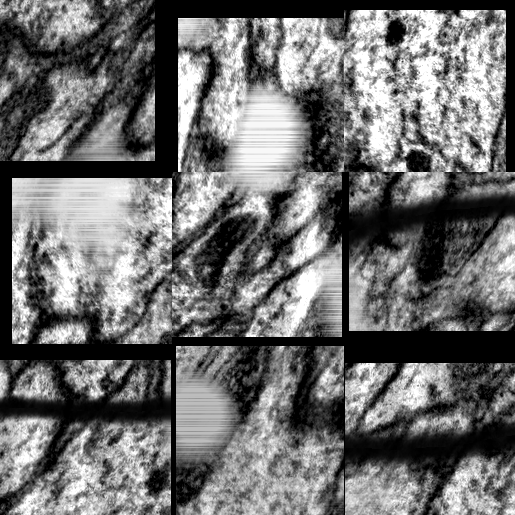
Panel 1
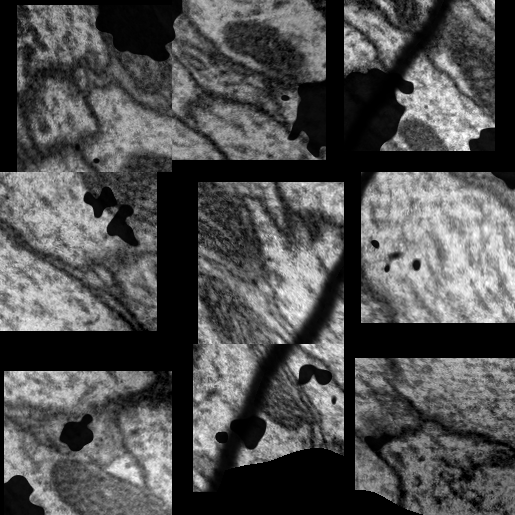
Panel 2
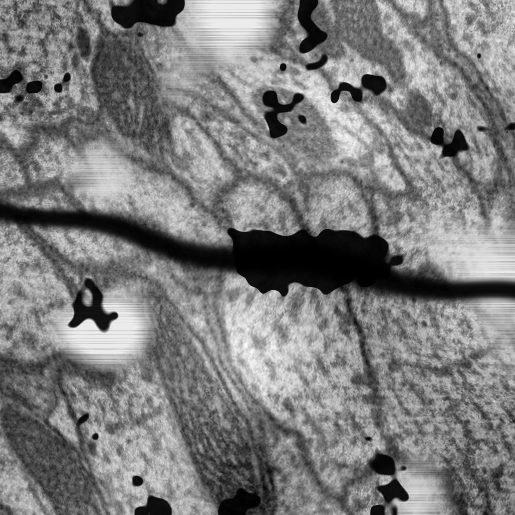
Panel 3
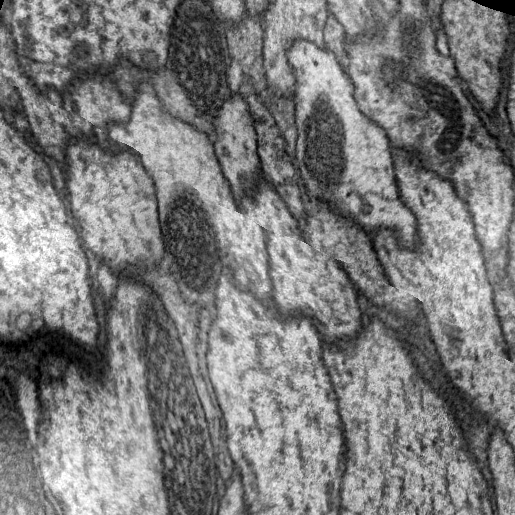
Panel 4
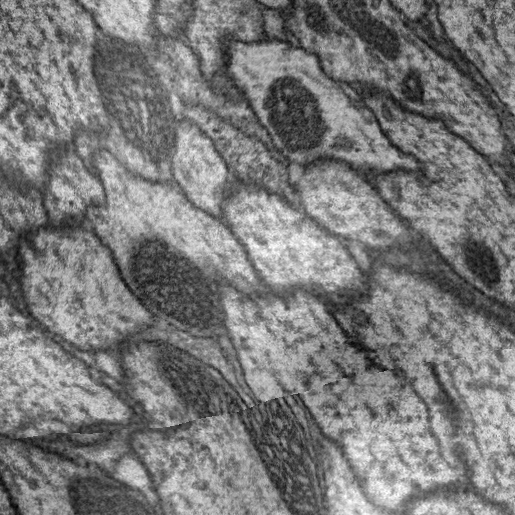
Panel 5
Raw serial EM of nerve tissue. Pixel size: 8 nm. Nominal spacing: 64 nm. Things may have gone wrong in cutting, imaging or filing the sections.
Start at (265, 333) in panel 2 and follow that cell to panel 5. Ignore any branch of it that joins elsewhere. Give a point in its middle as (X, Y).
(241, 476)

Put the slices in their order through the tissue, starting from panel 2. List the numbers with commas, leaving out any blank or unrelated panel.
2, 3, 5, 4, 1

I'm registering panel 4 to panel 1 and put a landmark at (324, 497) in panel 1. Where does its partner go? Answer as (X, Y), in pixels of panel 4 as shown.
(48, 452)

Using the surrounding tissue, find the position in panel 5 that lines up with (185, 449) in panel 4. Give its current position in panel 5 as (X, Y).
(280, 442)

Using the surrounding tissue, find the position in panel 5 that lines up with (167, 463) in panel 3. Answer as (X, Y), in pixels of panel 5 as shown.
(239, 474)

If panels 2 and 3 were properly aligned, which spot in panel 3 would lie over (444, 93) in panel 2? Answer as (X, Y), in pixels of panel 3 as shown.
(473, 231)

